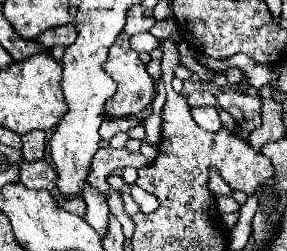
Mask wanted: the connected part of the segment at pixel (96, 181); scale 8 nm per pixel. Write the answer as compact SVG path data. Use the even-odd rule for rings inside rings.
M99 148L95 158L93 158L93 166L91 166L91 176L87 178L87 182L101 194L101 196L109 196L109 188L107 188L107 176L117 170L117 168L125 168L125 166L133 166L133 168L143 168L147 166L149 160L141 154L141 152L129 152L127 148L117 150L117 148Z

